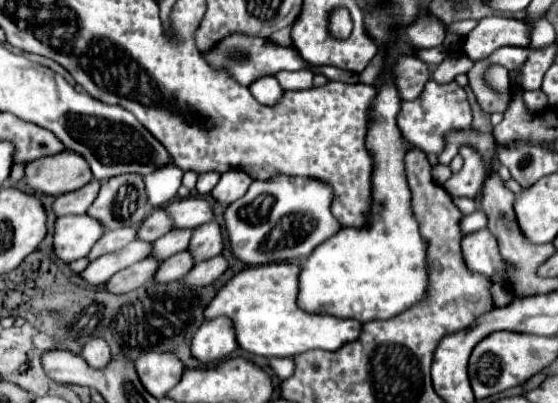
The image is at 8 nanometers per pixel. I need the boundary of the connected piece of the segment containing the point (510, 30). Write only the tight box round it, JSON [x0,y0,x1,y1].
[463,16,529,62]

